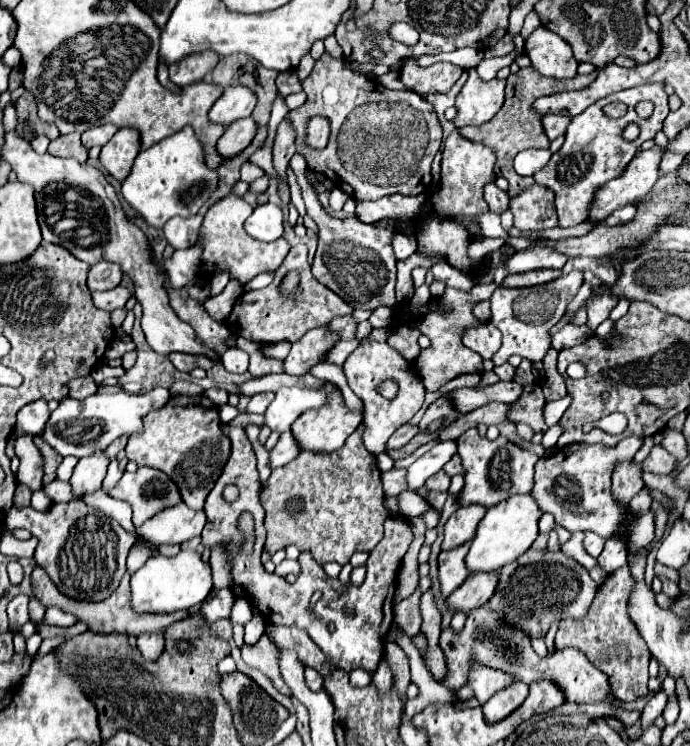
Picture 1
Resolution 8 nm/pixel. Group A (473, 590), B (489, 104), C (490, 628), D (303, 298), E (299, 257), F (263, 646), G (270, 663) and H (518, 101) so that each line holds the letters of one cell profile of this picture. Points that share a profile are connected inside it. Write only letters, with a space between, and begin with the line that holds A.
A
B
C
D E
F G
H

